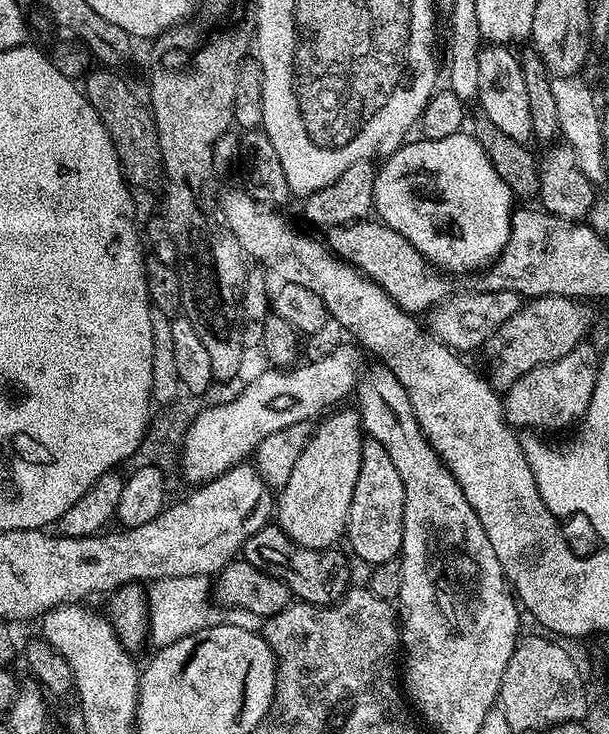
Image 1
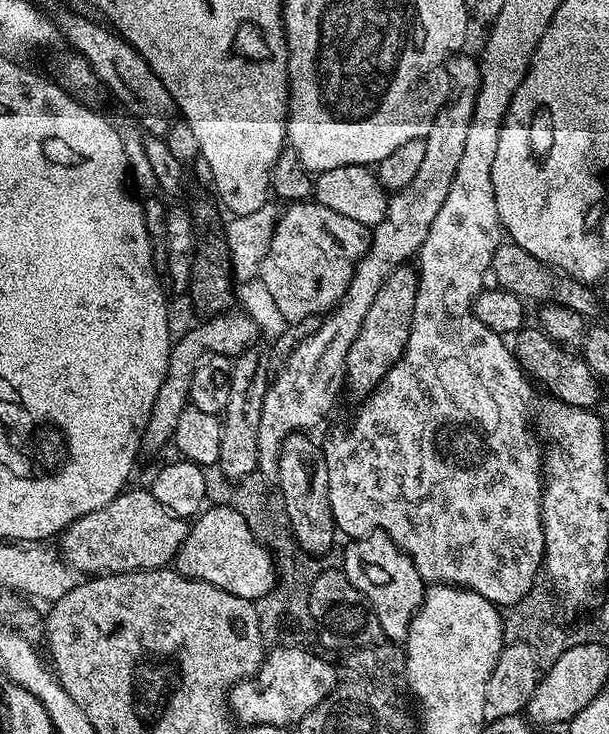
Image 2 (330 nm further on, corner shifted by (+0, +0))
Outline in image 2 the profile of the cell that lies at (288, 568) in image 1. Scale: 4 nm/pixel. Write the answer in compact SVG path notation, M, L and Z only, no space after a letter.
M205 507L191 521L191 528L186 534L186 540L182 542L182 546L174 559L176 571L195 580L210 582L210 586L218 586L230 594L238 594L238 598L246 598L253 602L262 599L276 585L276 563L273 560L273 553L256 540L247 526L246 518L236 508L212 507L214 508Z

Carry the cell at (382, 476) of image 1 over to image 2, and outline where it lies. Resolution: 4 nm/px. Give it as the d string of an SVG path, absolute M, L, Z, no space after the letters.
M347 543L342 548L342 560L344 561L344 564L342 563L342 571L346 574L346 578L350 578L353 586L364 595L364 599L372 607L373 614L381 621L380 625L384 631L384 640L388 642L407 641L408 623L420 608L426 591L426 582L418 574L414 562L411 561L409 564L364 564L364 552L362 552L362 548L354 548L350 552L350 546Z

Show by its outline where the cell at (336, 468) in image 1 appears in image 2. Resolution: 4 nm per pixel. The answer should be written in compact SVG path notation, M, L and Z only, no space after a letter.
M415 267L395 268L382 282L378 294L374 294L374 302L370 302L370 310L366 310L366 322L362 322L362 330L358 330L358 338L354 338L354 346L350 346L350 354L344 363L349 389L352 387L359 394L371 393L398 362L398 358L402 358L412 333L414 298L419 281Z

